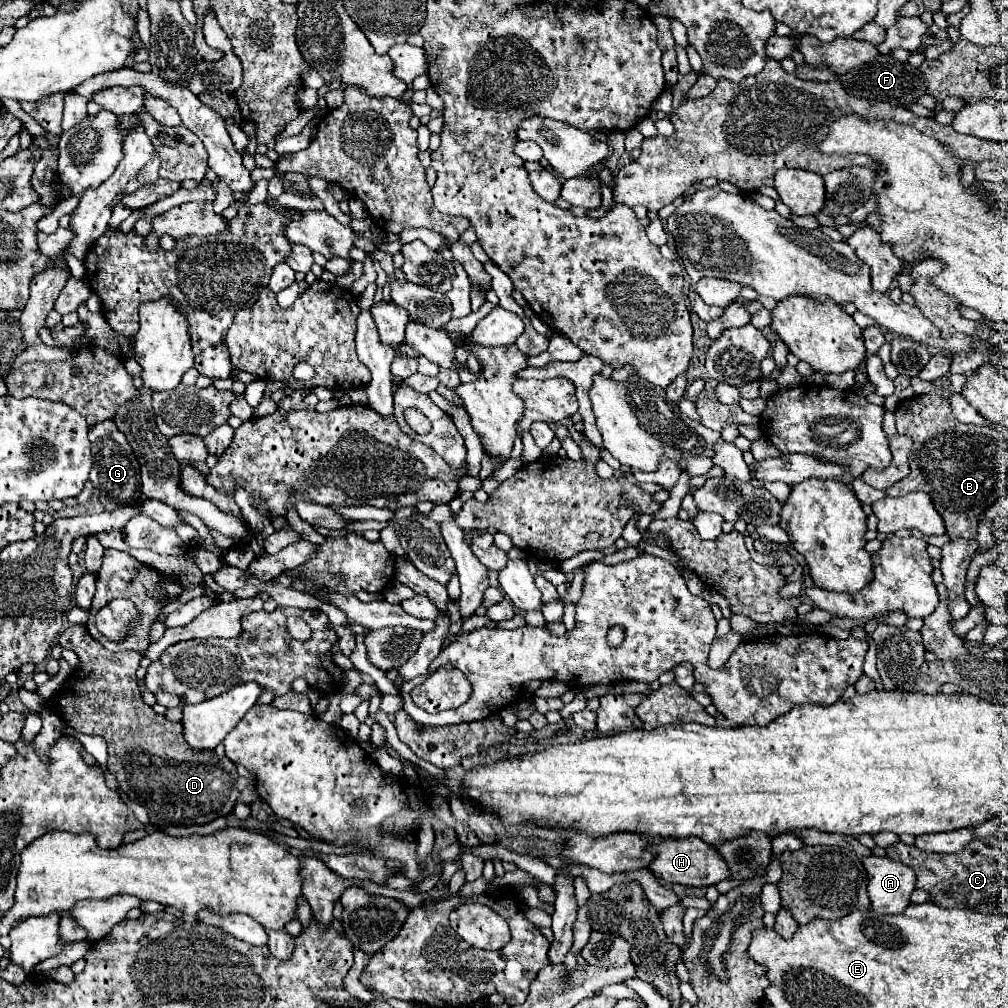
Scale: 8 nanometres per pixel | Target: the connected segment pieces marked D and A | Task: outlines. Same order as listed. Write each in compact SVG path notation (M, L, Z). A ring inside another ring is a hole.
M83 625L65 629L59 643L79 657L79 667L59 687L49 707L77 733L99 735L107 741L107 769L117 777L127 797L145 805L151 821L161 825L205 825L229 815L239 799L235 763L227 757L217 757L213 751L191 749L183 743L181 725L157 715L141 699L135 677L141 655L135 651L107 651L91 639Z
M865 857L867 871L867 895L871 909L879 915L899 915L909 905L909 897L915 889L913 869L889 857Z

